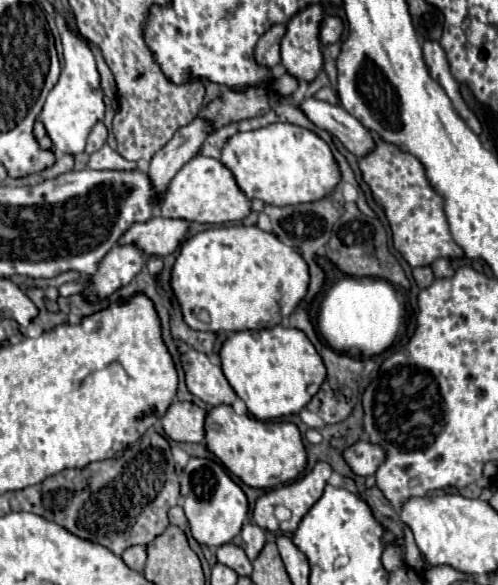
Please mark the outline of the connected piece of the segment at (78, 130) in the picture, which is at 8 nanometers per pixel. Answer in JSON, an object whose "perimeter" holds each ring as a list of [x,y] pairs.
{"perimeter":[[[69,27],[61,33],[61,45],[63,45],[61,77],[47,95],[39,121],[43,123],[47,135],[51,137],[55,151],[77,155],[85,149],[89,129],[103,119],[105,103],[103,103],[103,93],[99,89],[99,73],[95,67],[95,57],[89,45]]]}

